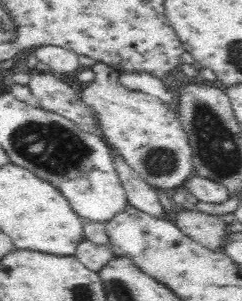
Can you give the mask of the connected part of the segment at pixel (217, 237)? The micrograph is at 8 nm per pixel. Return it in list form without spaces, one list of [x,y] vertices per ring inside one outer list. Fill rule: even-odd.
[[[195,210],[176,212],[172,223],[187,237],[209,250],[220,250],[226,237],[226,225],[220,216]]]

